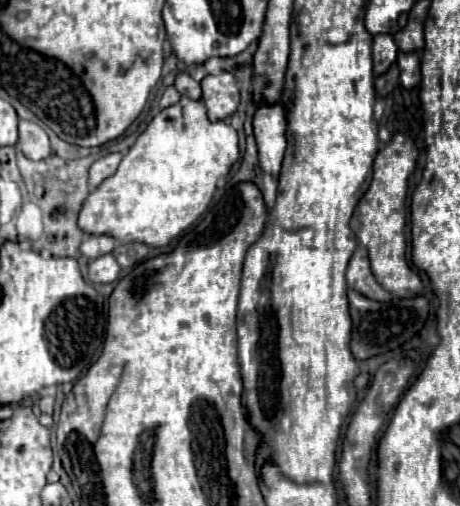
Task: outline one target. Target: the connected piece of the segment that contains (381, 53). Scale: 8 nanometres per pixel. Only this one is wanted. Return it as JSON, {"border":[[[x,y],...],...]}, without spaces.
{"border":[[[377,34],[373,38],[373,72],[377,76],[387,72],[387,68],[395,62],[397,52],[399,50],[397,50],[391,34]]]}

